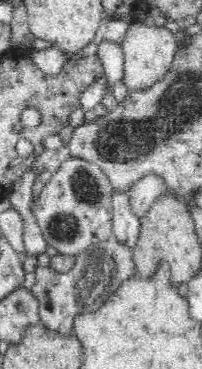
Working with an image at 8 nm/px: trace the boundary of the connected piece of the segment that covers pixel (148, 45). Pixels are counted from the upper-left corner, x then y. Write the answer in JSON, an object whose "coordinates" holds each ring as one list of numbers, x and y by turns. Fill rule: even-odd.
{"coordinates":[[139,18,134,19,126,29,126,36,121,46,125,55,123,79,130,87,148,87,158,81,168,71,176,51,176,34,172,33,168,27,158,27,158,25,148,25]]}

